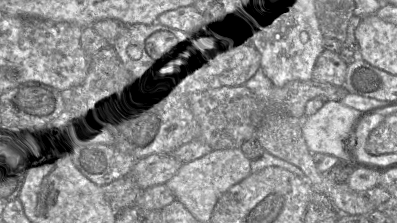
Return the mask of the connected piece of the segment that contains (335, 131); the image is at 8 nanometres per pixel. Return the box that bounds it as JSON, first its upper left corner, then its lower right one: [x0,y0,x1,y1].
[298,100,358,162]

